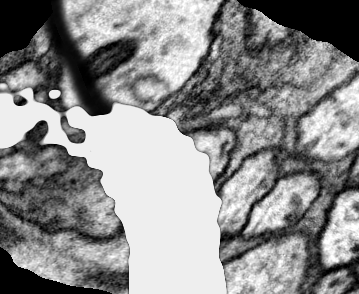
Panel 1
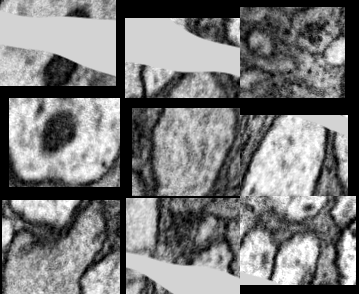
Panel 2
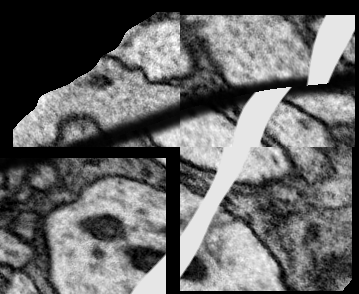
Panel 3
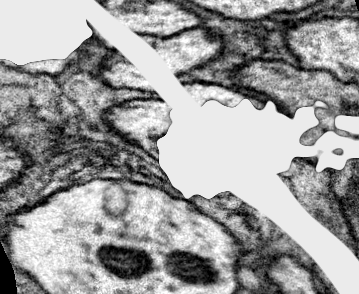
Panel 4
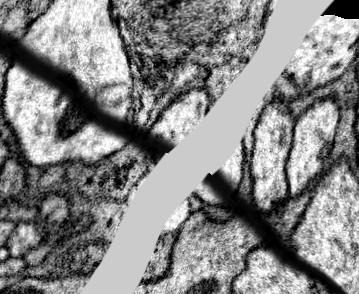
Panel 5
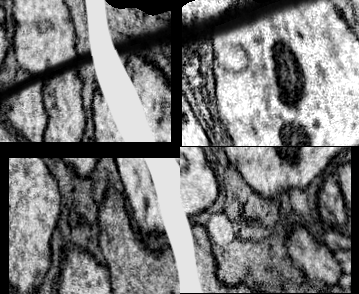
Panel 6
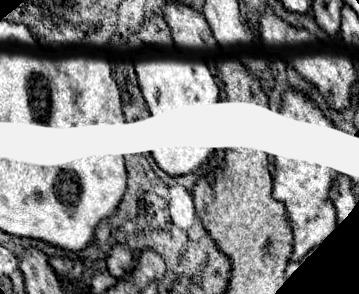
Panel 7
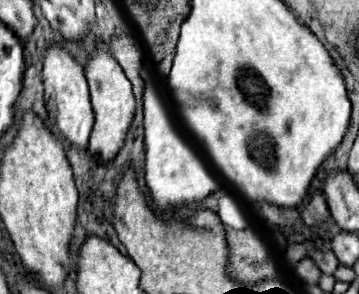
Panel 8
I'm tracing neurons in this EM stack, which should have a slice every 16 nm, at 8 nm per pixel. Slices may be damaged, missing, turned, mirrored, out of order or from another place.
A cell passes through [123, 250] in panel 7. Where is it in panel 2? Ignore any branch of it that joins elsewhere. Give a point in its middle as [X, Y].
[262, 43]

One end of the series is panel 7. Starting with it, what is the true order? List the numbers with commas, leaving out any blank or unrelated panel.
7, 3, 8, 2, 5, 1, 6, 4

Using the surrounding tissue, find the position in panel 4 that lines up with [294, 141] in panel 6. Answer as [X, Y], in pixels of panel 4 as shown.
[187, 266]

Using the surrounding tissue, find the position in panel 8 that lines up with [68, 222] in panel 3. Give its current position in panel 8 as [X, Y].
[281, 181]

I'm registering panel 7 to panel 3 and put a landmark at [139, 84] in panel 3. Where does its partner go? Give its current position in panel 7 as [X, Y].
[268, 207]

